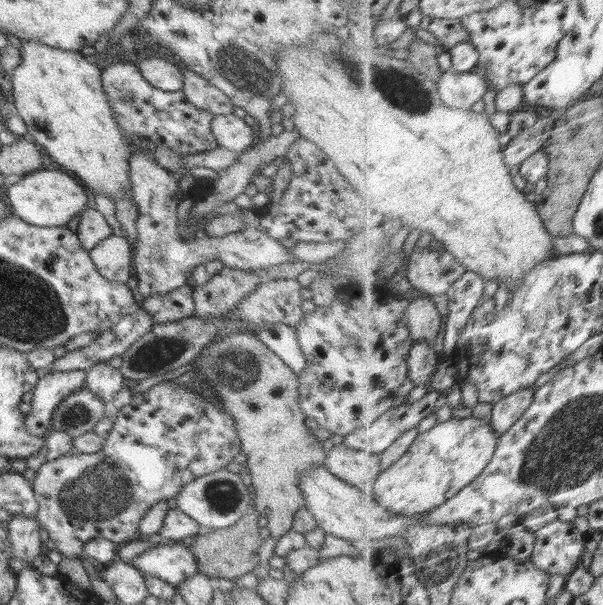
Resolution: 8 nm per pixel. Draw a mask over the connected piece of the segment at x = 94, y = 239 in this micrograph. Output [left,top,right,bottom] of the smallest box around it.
[76,207,113,251]

